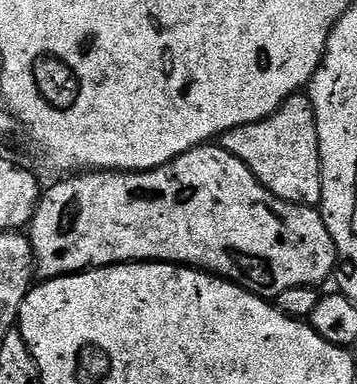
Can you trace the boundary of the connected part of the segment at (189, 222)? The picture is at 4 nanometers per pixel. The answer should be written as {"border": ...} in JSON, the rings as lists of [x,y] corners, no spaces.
{"border":[[[208,143],[198,145],[185,155],[173,159],[156,169],[147,169],[143,173],[124,173],[122,171],[83,171],[78,175],[59,179],[56,185],[51,185],[42,190],[39,206],[35,208],[35,217],[29,226],[31,246],[35,252],[35,272],[40,278],[67,277],[71,273],[86,273],[88,269],[104,269],[107,265],[130,265],[137,261],[163,261],[167,265],[185,265],[192,269],[202,269],[205,273],[214,273],[217,277],[224,277],[234,285],[240,285],[258,297],[274,299],[281,295],[281,291],[289,291],[293,287],[322,286],[322,281],[332,280],[337,269],[335,244],[333,235],[329,235],[329,227],[325,227],[322,212],[318,208],[309,205],[294,205],[288,201],[282,201],[277,195],[273,195],[262,185],[229,151],[225,151],[222,144]]]}

